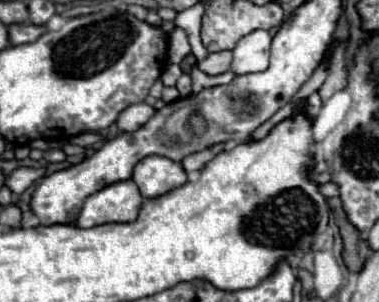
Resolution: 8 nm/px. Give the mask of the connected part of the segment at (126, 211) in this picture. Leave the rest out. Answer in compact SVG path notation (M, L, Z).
M133 180L115 182L91 194L77 218L79 228L93 228L107 222L131 222L137 218L143 196Z

